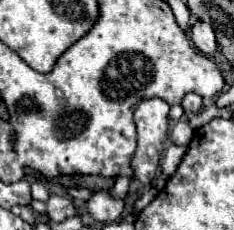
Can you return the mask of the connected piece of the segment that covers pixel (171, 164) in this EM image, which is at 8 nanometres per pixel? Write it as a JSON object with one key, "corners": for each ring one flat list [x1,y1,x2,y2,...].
{"corners":[[170,145,170,147,166,149,164,161,162,161,162,173,164,173,166,177,172,177,172,175,174,175,174,171,176,171,180,159,184,157,184,153,186,153,186,147,180,147,180,145]]}

